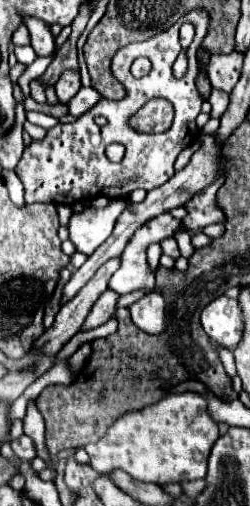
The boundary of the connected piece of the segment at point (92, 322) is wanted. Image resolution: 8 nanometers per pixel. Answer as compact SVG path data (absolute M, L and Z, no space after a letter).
M105 290L99 300L93 304L91 308L91 314L87 314L87 322L83 322L83 328L81 332L87 332L87 330L93 330L101 324L105 324L113 314L115 314L115 302L117 302L117 294L111 292L111 290Z

